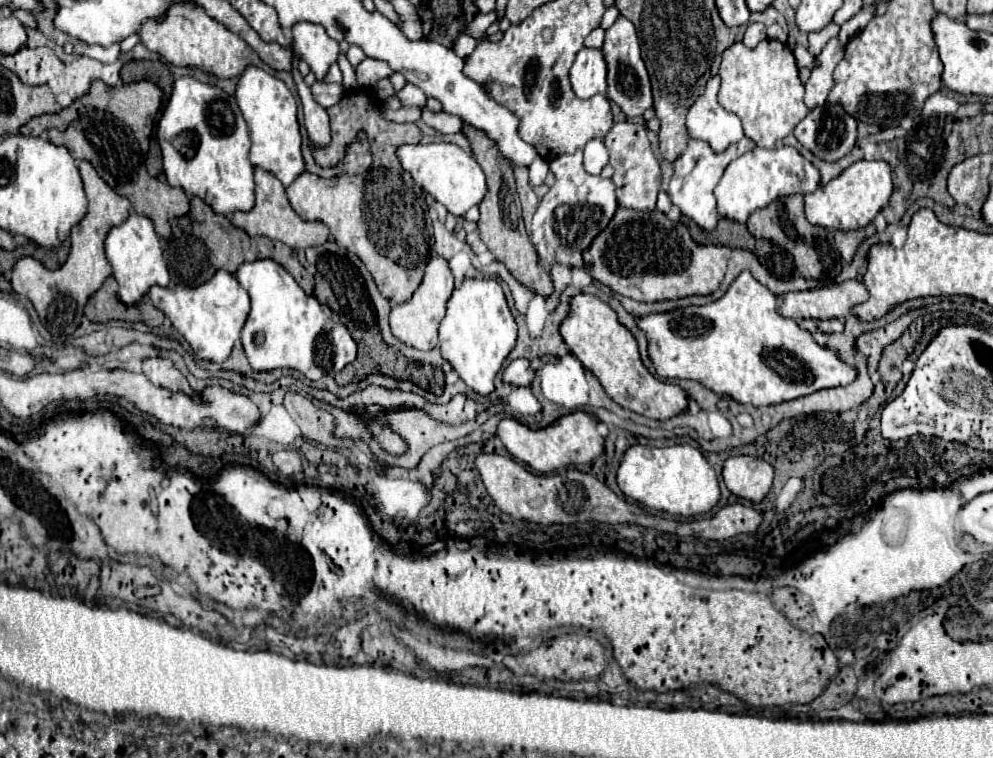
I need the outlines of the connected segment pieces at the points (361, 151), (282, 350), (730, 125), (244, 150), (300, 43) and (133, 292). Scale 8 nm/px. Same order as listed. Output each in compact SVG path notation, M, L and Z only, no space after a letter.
M298 96L298 122L302 136L302 155L306 165L306 171L317 174L324 178L331 178L342 175L356 175L368 171L372 164L372 152L370 142L363 131L358 133L357 140L346 148L345 156L337 166L322 168L315 164L310 150L310 142L307 131L304 127L303 109Z
M270 258L244 262L236 270L236 278L252 300L248 320L242 328L242 346L254 370L294 368L306 378L318 380L324 374L334 376L356 358L356 342L340 318L330 306L320 304L316 296L304 294L278 262Z
M710 78L706 84L706 92L698 96L698 100L690 106L686 116L688 134L692 138L708 142L716 152L726 150L732 142L738 142L744 136L740 118L718 104L718 88L720 78Z
M194 76L176 78L158 120L156 136L170 186L180 186L188 194L200 196L218 214L250 210L254 206L254 166L248 160L248 124L232 94Z
M298 22L292 26L294 54L306 60L318 80L324 78L330 64L338 58L338 42L332 40L324 26L312 22Z
M130 212L130 216L120 226L110 228L106 238L106 256L108 256L108 262L112 264L114 278L120 286L118 294L124 304L136 304L152 284L168 286L170 282L168 266L160 248L160 238L154 232L152 220L144 214Z

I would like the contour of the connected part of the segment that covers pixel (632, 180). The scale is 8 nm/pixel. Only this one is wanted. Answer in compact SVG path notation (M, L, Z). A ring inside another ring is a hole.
M616 122L610 132L604 138L606 148L610 150L610 164L614 166L612 182L616 186L618 202L626 208L634 210L654 210L656 208L656 196L660 190L660 166L658 160L650 148L650 140L646 136L646 126L636 122Z

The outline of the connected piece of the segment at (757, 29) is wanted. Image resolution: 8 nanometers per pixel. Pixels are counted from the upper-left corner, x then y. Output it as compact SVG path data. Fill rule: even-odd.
M748 24L748 28L746 28L746 32L744 32L744 44L748 46L748 48L754 48L760 40L764 40L766 38L766 26L764 24Z

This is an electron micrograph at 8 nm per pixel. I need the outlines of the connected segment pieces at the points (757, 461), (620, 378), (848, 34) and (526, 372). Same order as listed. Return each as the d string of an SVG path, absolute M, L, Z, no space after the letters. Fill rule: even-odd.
M732 456L724 462L722 476L724 476L726 488L734 496L760 502L772 486L774 470L762 458Z
M584 292L572 296L570 310L560 324L560 336L568 350L600 380L606 394L622 408L654 420L668 420L670 416L686 410L688 394L680 386L666 380L662 382L646 370L640 360L636 340L624 326L620 326L616 312L600 298Z
M876 2L874 4L868 4L868 6L864 6L856 16L852 16L848 22L844 22L842 26L840 26L840 34L838 34L838 40L842 42L842 44L846 44L850 38L854 38L860 30L864 30L866 28L866 24L874 18L874 12L876 12Z
M526 358L512 360L506 366L502 378L504 378L504 382L514 384L514 386L530 386L530 382L534 378L534 370L530 368L530 360L526 360Z

